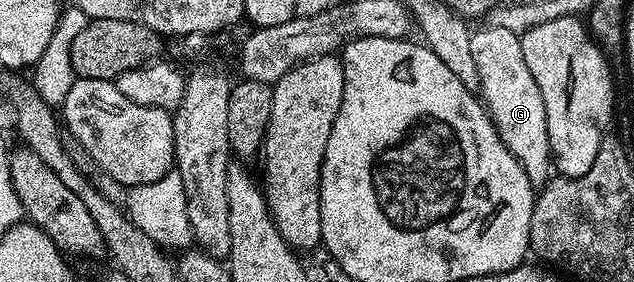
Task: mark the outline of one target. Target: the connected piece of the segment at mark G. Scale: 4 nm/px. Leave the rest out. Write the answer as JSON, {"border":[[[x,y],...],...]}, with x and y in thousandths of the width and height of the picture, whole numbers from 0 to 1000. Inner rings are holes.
{"border":[[[765,89],[760,110],[744,113],[741,145],[748,230],[759,291],[756,348],[771,397],[771,426],[793,514],[800,514],[812,571],[819,571],[825,613],[831,613],[842,667],[852,670],[866,645],[875,596],[863,486],[863,387],[856,387],[856,330],[850,330],[850,301],[844,301],[838,245],[831,245],[822,124],[804,103]]]}

